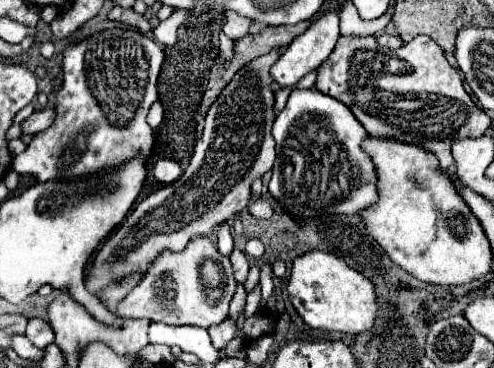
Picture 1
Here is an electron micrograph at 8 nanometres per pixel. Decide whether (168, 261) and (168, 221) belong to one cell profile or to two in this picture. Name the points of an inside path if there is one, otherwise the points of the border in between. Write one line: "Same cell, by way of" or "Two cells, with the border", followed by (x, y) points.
Two cells, with the border (142, 275), (147, 274), (158, 258), (158, 255), (161, 255), (164, 251), (178, 252), (184, 250), (192, 239), (207, 236)

